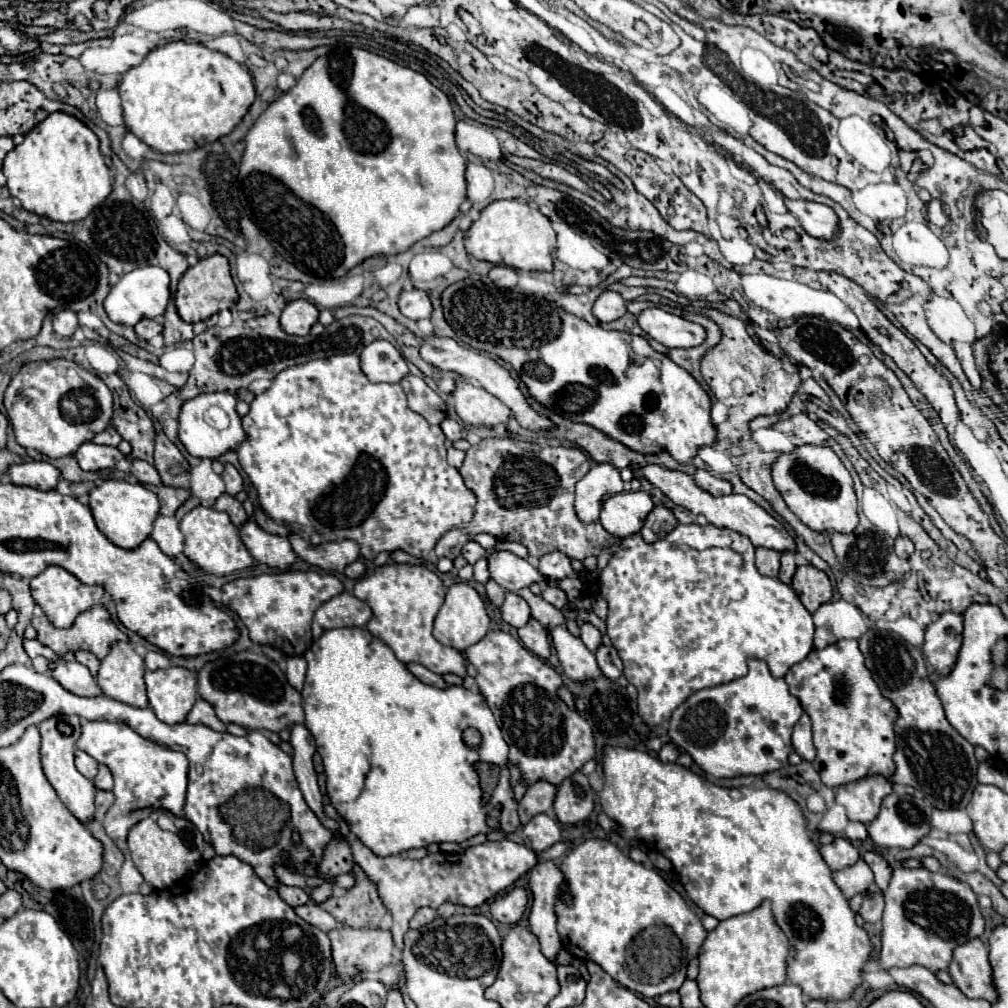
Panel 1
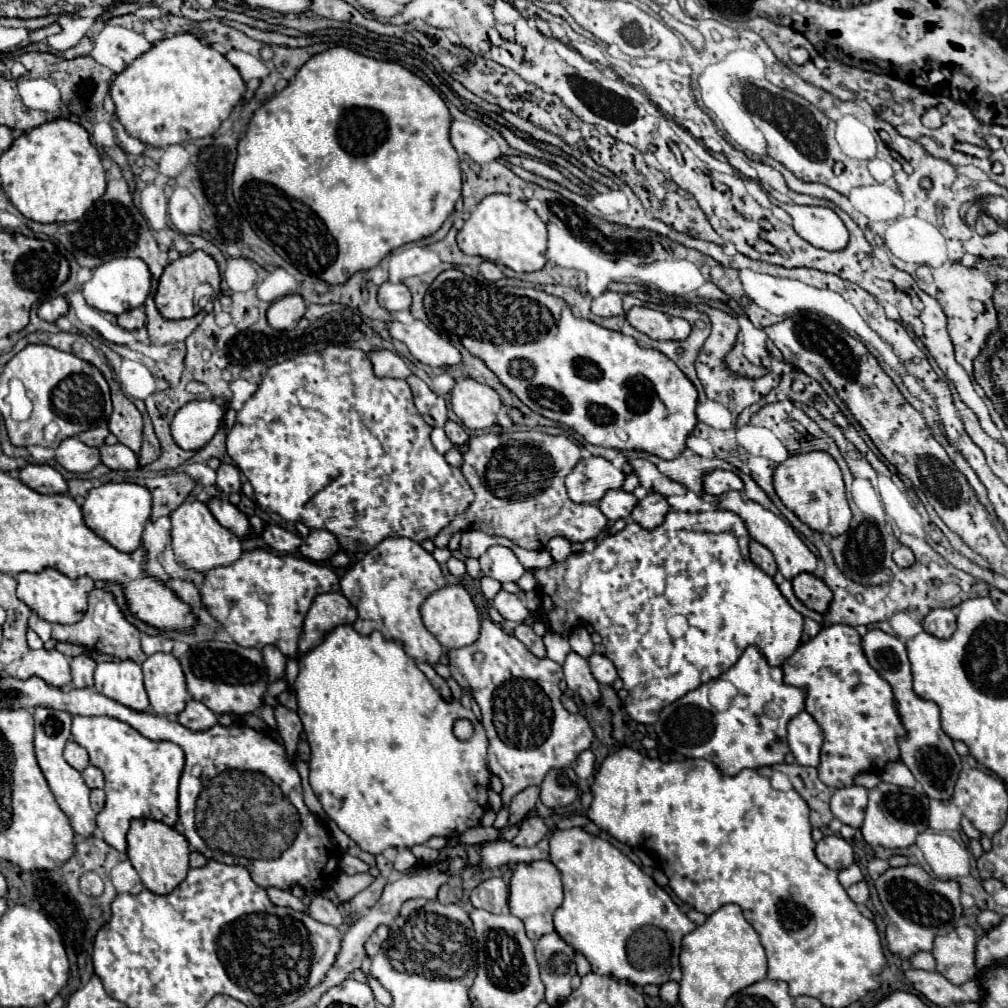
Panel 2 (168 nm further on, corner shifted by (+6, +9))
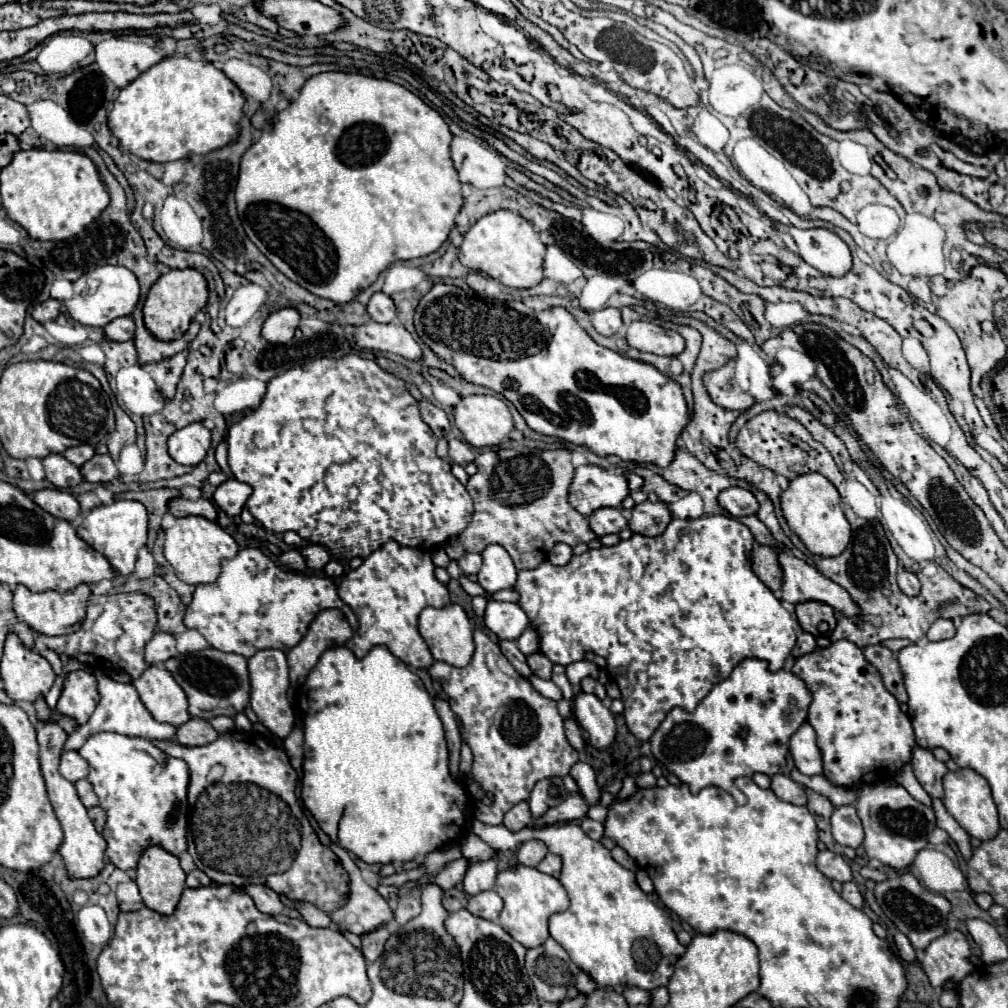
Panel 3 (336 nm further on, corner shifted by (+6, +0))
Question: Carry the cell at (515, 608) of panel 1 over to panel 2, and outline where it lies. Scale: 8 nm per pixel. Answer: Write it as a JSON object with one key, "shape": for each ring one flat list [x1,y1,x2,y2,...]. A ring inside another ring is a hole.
{"shape":[[500,591,500,593,492,599,492,603,494,603,494,607,500,611,500,615,502,615,504,619,510,619,510,621,514,621,514,623,524,621,524,619,530,615,530,611,524,607,524,603,522,603,516,595,506,593,506,591]]}

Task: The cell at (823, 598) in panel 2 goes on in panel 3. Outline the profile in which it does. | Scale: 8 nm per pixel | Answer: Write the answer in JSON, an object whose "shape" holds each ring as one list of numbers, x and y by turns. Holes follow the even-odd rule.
{"shape":[[804,602,796,606,796,616,804,632,810,632,812,636,818,636,818,622,828,622,830,630,836,626,836,612,822,602]]}

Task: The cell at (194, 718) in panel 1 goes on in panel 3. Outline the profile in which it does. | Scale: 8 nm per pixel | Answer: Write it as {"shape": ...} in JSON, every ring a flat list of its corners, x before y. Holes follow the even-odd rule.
{"shape":[[192,718,186,724,178,726,176,732,176,742,182,746,204,746,210,744,218,738,218,732,210,726,208,720,202,718]]}

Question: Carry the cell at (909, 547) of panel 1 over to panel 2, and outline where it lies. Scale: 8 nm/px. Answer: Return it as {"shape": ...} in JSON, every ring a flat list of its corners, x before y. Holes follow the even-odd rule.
{"shape":[[898,545,896,551,894,551,894,561,900,565,900,567,908,567,914,563,914,553,910,547,906,545]]}

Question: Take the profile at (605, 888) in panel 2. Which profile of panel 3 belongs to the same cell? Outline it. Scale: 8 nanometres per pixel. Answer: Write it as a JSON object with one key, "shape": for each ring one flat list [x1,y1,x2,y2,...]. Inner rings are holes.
{"shape":[[472,818,470,832,500,852,514,850,520,840,524,842,524,838,538,838,552,854,562,858,560,882,568,892,570,908,550,918,550,936,598,986,626,984,642,990,654,990,668,984,672,964,684,954,684,946,672,930,668,912,658,908,640,890,632,870,620,866,612,858,610,850,588,838,578,824,566,822,542,828,524,828,514,834,502,824,490,826]]}

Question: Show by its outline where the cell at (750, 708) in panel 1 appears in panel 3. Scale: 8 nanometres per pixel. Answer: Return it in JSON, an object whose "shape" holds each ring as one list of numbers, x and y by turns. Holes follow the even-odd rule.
{"shape":[[756,658,742,660,726,680,718,682,708,692,708,696,700,700,694,712,686,712,682,708,674,708,668,712,664,722,658,726,658,730,650,738,652,756,660,764,664,764,668,772,678,776,682,784,688,784,692,792,698,794,700,788,718,786,736,798,738,790,732,784,734,778,752,776,756,772,762,772,768,776,782,772,786,764,788,740,806,722,810,702,812,702,812,696,808,692,808,686,796,674,788,670,770,672,766,660,756,660]]}

